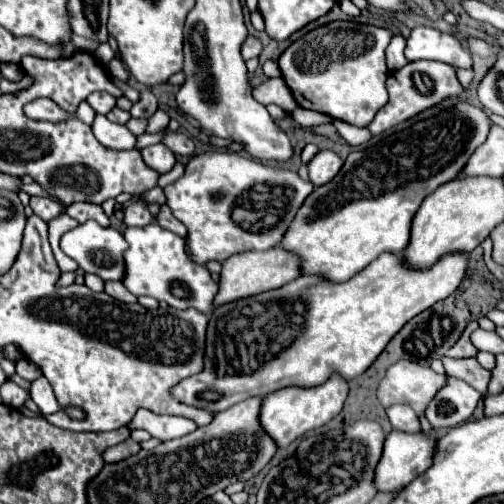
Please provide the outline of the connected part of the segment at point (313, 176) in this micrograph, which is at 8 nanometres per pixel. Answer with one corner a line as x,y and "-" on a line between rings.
319,151
311,161
309,161
309,181
319,187
319,185
325,185
329,183
341,169
343,161
341,157
335,153
335,151

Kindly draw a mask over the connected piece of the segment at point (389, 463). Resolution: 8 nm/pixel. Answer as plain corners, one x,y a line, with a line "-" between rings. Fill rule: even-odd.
391,431
389,437
385,439
383,447
383,457
377,465
375,471
375,487
377,491
395,491
405,485
409,485
415,477
419,477
427,467
433,465
435,459
435,445
437,445
437,435
433,433
403,433
403,431

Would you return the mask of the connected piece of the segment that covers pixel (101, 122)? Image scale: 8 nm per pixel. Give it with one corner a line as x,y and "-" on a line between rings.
97,115
95,123
93,123
93,133
99,139
101,145
109,147
109,149
133,149
137,137
131,135
131,131
125,125
119,123
111,123
105,115

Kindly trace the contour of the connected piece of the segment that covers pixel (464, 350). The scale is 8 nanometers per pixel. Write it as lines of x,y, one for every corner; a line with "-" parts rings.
471,321
471,323
465,327
461,339
447,351
447,357
455,357
455,359
459,359
459,357
475,357
475,355
477,355
477,349
471,345
469,337
471,337
471,333
473,333
477,327
479,327
477,321

